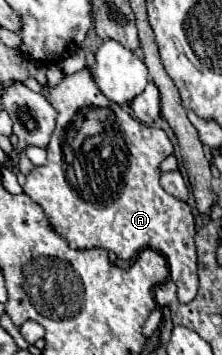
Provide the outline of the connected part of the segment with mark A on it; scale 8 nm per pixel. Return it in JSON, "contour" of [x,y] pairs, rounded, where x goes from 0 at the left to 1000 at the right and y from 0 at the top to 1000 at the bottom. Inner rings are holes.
{"contour":[[[396,194],[288,217],[270,239],[225,251],[216,285],[261,313],[252,363],[207,414],[216,459],[117,493],[108,544],[207,594],[252,651],[333,701],[459,696],[523,713],[532,730],[604,730],[604,713],[640,701],[703,701],[757,730],[811,854],[856,854],[892,820],[874,606],[847,572],[748,544],[712,515],[721,454],[775,437],[748,375],[613,341],[541,296],[505,290],[495,301]],[[405,301],[514,307],[432,380],[360,375]]]}

